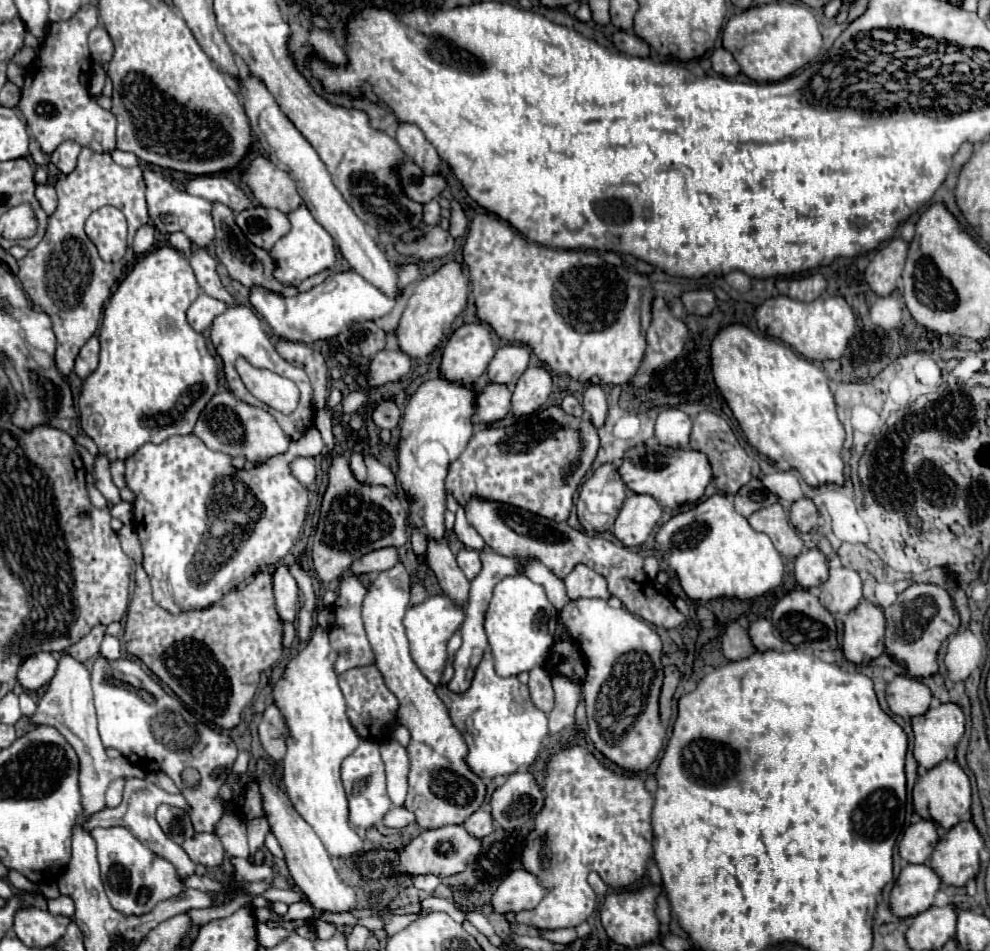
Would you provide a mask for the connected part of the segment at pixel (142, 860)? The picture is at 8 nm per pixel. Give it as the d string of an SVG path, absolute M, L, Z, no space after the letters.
M114 826L114 828L94 828L90 830L100 864L100 876L108 900L114 910L120 910L124 916L142 916L148 914L158 902L168 900L184 890L182 880L176 876L176 870L170 862L156 856L152 850L142 846L130 830Z

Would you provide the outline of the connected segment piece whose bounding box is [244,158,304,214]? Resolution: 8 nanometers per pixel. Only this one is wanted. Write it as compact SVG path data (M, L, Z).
M256 158L246 170L244 182L264 208L276 208L288 214L304 204L300 196L296 198L298 190L294 180L286 172L278 170L268 158Z

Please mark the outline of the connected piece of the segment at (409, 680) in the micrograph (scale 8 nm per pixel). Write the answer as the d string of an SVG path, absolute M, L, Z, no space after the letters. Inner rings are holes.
M396 562L390 570L380 572L370 584L366 598L362 602L362 620L368 634L368 640L372 644L376 666L386 678L386 686L396 694L400 708L398 708L398 722L406 726L412 734L410 746L408 746L408 758L410 758L410 774L408 774L408 796L406 796L406 808L416 814L416 822L422 828L442 828L448 824L462 824L470 814L474 814L486 794L484 782L468 768L466 764L466 742L454 730L454 724L450 722L450 716L446 714L446 706L442 706L442 700L436 696L434 686L422 676L418 666L412 662L408 652L408 638L402 630L402 618L410 602L410 576L402 562Z

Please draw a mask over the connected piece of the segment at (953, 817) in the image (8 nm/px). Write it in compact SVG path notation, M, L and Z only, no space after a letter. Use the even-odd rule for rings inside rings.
M942 760L938 766L918 778L912 792L914 812L924 820L934 822L934 826L948 830L960 822L962 814L970 812L970 790L970 780L964 770L954 760Z

